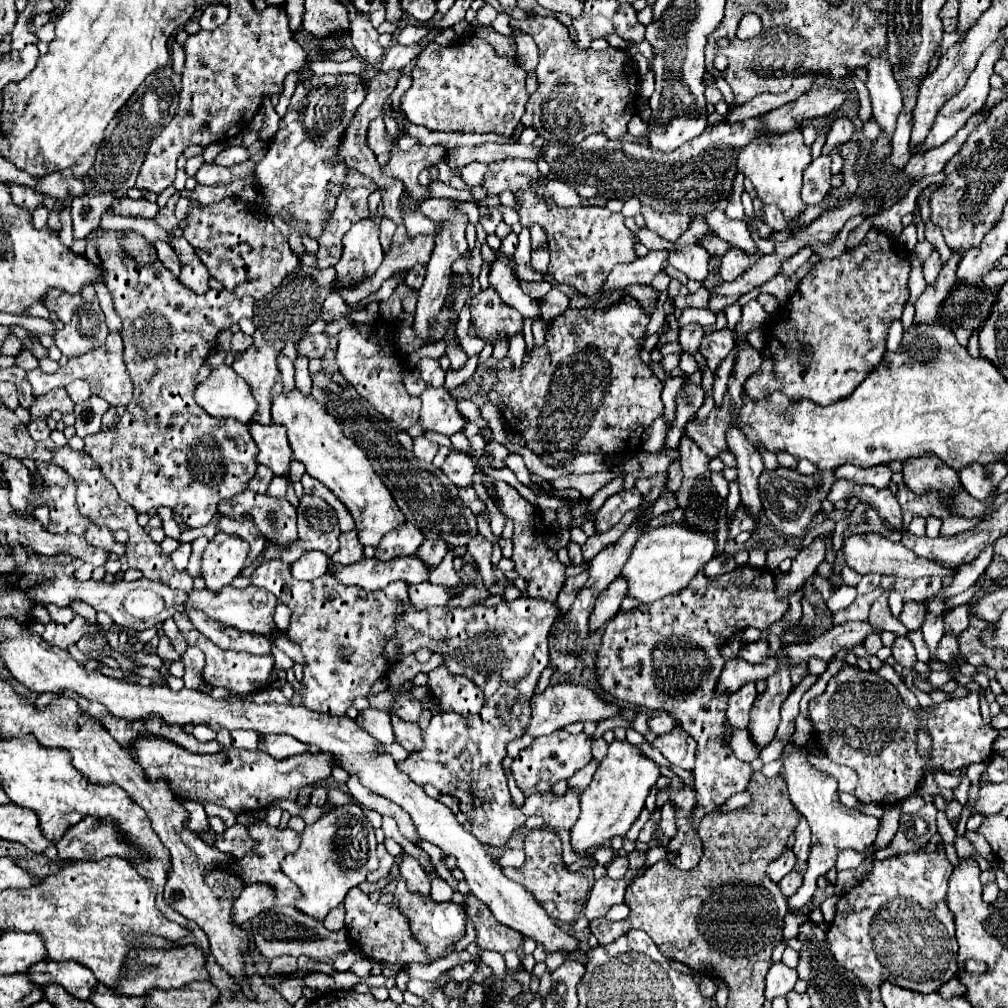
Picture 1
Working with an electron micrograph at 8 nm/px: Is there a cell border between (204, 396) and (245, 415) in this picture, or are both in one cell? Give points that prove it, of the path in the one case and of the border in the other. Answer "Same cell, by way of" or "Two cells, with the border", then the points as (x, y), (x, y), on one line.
Same cell, by way of (225, 396)

